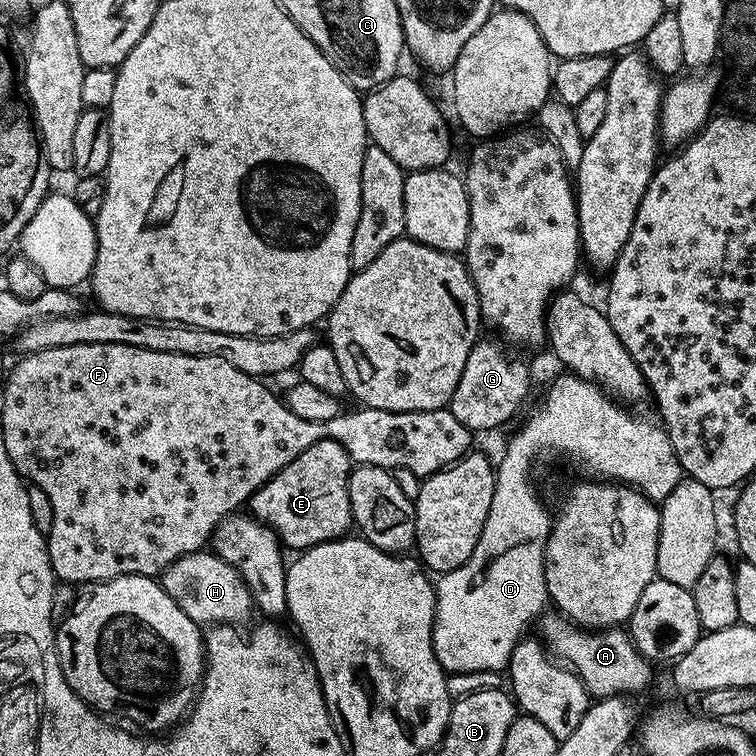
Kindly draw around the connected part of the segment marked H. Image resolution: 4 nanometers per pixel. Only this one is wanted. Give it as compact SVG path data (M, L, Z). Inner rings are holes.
M211 550L191 552L168 565L158 577L158 582L182 606L182 611L193 622L201 626L222 624L239 625L254 612L252 591L234 566L230 566L221 556Z

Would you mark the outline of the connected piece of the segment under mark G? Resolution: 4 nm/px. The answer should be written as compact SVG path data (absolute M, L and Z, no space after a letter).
M477 339L470 350L470 358L466 358L466 366L462 369L462 378L458 378L458 386L447 407L454 418L458 418L458 422L462 422L462 426L469 428L473 434L502 427L523 406L528 396L528 387L532 384L527 366L507 356L504 353L505 345L499 339L484 339Z

